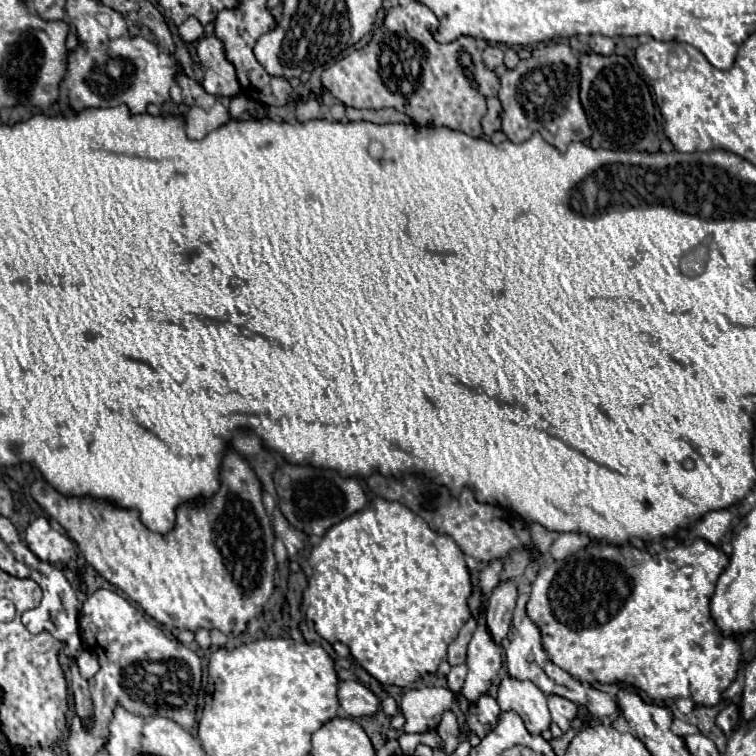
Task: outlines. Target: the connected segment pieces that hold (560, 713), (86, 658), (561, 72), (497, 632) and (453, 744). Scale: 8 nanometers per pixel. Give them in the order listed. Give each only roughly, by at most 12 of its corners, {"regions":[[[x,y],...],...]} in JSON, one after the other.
{"regions":[[[549,694],[549,712],[563,732],[577,714],[571,700]],[[91,652],[77,658],[83,678],[93,678],[99,672],[99,660]],[[535,48],[501,76],[503,132],[567,148],[591,128],[577,56]],[[515,580],[499,582],[487,604],[487,626],[495,642],[509,632]],[[453,710],[443,712],[437,726],[441,748],[457,748],[459,722]]]}

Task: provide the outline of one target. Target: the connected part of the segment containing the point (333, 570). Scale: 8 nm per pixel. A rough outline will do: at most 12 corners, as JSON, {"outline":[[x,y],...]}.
{"outline":[[399,502],[331,526],[301,610],[381,684],[471,618],[461,548]]}

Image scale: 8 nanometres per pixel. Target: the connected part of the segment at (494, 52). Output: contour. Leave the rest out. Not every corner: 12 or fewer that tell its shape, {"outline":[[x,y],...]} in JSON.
{"outline":[[487,46],[483,62],[487,70],[495,70],[503,64],[503,50]]}

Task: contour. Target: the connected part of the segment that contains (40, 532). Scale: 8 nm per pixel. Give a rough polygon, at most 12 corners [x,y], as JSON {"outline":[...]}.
{"outline":[[45,516],[29,524],[25,540],[35,556],[65,564],[75,542]]}

